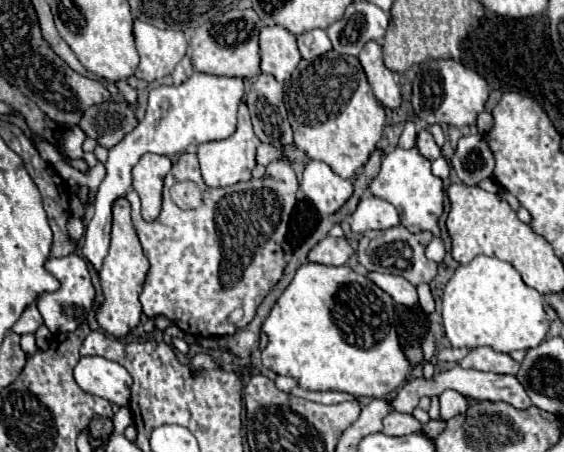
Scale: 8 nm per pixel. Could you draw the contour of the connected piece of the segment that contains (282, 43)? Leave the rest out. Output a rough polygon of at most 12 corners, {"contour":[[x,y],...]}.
{"contour":[[283,26],[259,32],[261,72],[285,82],[301,54]]}

